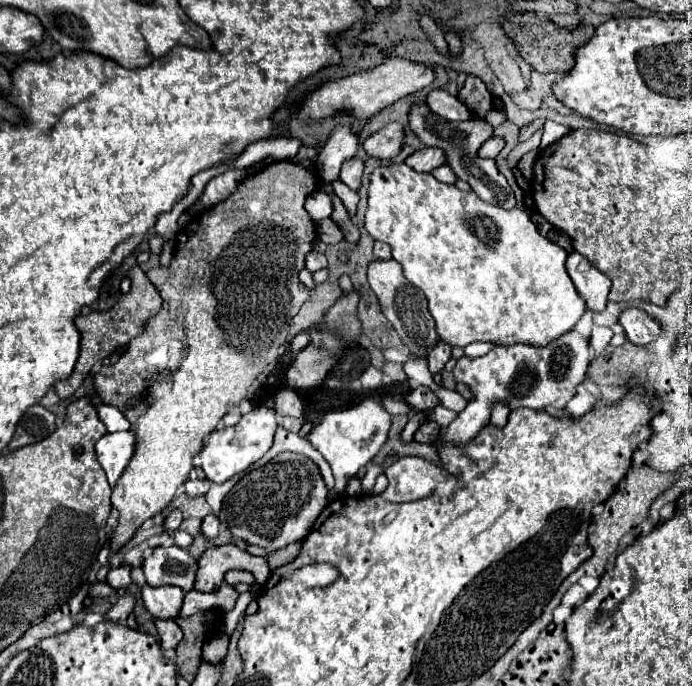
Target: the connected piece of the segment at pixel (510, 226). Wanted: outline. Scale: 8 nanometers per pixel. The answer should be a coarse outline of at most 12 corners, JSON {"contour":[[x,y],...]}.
{"contour":[[405,163],[365,229],[449,345],[547,345],[585,301],[565,249]]}

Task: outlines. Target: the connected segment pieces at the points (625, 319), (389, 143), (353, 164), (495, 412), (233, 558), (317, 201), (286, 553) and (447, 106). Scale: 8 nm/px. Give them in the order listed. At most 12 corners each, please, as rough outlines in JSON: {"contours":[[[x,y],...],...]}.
{"contours":[[[641,309],[619,315],[627,339],[647,345],[661,335],[659,323]],[[387,124],[363,141],[367,155],[395,157],[403,145],[403,127]],[[345,161],[339,179],[353,191],[361,187],[365,161]],[[495,405],[491,409],[491,423],[505,425],[509,407]],[[229,543],[197,559],[195,589],[211,593],[229,569],[269,579],[265,557],[253,557]],[[325,191],[309,195],[305,209],[315,221],[331,217],[333,199]],[[301,541],[271,553],[271,569],[293,561]],[[433,89],[427,105],[451,122],[469,121],[469,109],[451,93]]]}

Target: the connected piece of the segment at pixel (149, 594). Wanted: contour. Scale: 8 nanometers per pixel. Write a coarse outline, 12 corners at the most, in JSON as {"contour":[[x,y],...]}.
{"contour":[[145,585],[143,605],[155,619],[175,619],[185,593]]}

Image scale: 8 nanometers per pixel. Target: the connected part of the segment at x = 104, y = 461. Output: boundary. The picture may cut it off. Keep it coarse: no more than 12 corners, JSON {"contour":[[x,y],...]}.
{"contour":[[131,431],[107,433],[95,455],[114,488],[133,453]]}

